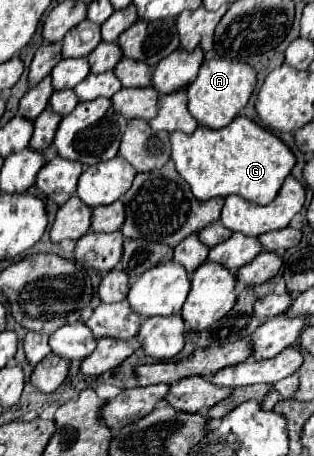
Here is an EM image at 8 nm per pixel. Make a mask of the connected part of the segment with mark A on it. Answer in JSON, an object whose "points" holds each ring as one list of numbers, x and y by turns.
{"points":[[225,59,205,61,199,69,197,79,187,87,189,111,201,125,221,129,229,125,237,117,237,113,247,105,251,93,255,91,255,85,257,85,257,71,249,63,225,61]]}

